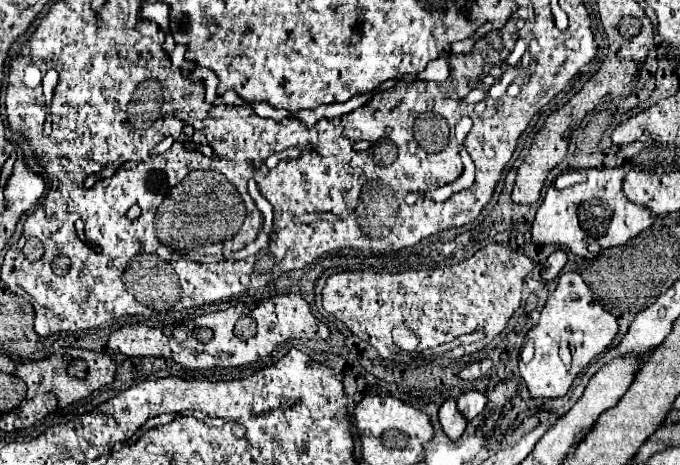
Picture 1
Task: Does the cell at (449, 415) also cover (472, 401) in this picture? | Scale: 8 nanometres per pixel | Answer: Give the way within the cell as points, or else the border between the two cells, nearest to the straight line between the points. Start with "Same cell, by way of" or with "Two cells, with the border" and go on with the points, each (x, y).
Two cells, with the border (457, 399), (458, 411), (460, 411), (460, 413), (465, 417), (465, 420), (468, 421)

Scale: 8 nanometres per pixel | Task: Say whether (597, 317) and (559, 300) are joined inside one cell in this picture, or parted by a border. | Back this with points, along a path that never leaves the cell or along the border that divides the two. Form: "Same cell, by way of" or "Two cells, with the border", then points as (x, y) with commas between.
Same cell, by way of (573, 318)

